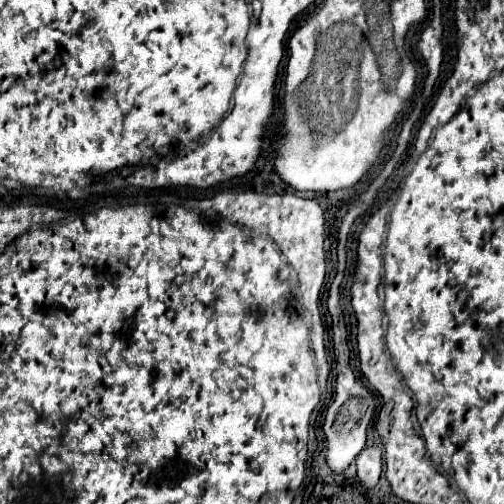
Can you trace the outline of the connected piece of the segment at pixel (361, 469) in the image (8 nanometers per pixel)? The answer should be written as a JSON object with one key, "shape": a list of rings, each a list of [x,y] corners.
{"shape":[[[377,445],[373,447],[365,447],[359,457],[357,457],[357,477],[359,481],[371,489],[377,485],[379,475],[381,475],[383,463],[381,463],[381,449]]]}

